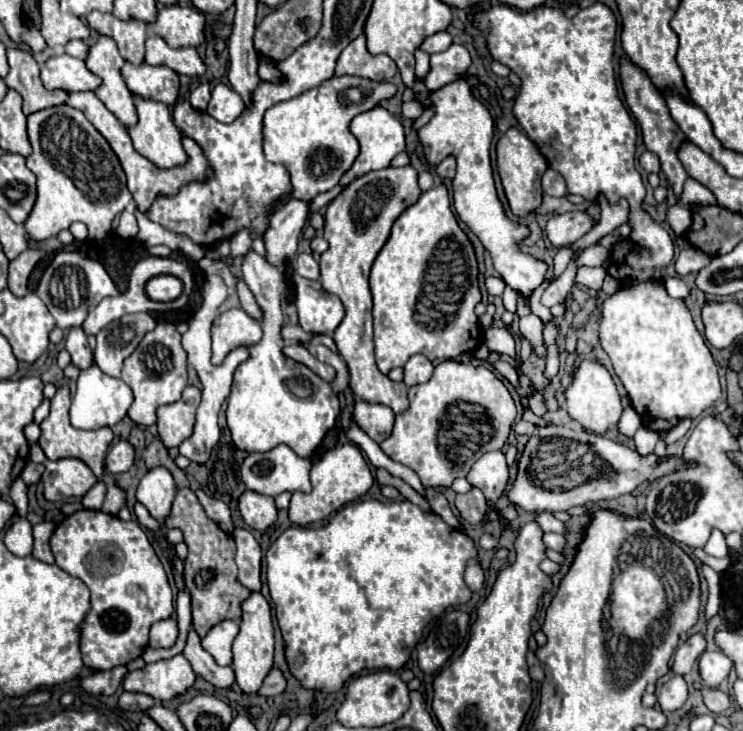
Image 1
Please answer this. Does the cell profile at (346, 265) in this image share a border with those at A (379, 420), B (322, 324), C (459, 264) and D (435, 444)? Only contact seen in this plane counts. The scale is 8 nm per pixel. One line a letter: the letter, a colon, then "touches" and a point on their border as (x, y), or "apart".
A: touches (377, 403)
B: touches (339, 299)
C: touches (370, 289)
D: touches (408, 403)

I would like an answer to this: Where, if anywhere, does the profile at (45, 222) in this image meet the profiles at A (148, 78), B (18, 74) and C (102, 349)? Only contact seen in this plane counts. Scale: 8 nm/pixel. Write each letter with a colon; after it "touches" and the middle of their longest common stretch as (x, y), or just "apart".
A: apart
B: touches (45, 108)
C: apart

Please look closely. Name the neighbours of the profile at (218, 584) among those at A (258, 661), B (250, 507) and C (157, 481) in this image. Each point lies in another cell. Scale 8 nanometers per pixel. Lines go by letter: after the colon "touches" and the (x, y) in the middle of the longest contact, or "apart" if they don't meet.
A: touches (241, 607)
B: apart
C: touches (171, 507)

